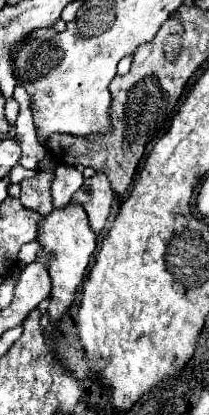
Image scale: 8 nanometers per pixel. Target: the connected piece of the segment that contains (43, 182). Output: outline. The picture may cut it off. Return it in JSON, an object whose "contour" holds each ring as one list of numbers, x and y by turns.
{"contour":[[55,167,49,171,37,169,37,173,31,179,21,181,21,203,25,207,31,207,33,211,47,215,53,211,53,195,51,195,51,185,55,179]]}

